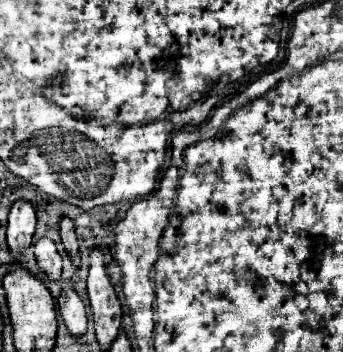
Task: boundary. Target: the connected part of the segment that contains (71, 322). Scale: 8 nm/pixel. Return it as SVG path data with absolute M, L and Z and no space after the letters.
M70 282L62 290L62 294L58 298L58 306L60 306L60 314L62 314L70 334L82 336L86 332L86 306L84 306L82 298L76 294L76 290L70 286Z

